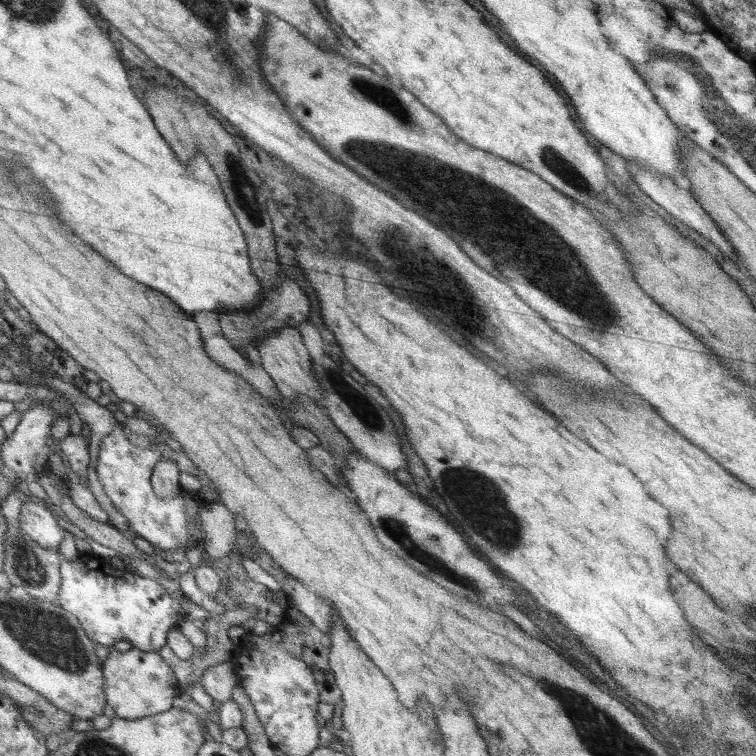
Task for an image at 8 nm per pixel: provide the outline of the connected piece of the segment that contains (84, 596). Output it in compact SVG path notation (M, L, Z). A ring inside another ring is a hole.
M80 555L74 562L61 563L62 586L56 601L70 611L93 642L111 648L119 640L128 640L133 648L158 652L166 645L171 628L178 628L178 620L187 617L181 604L167 590L151 578L114 570L112 566L98 566L92 556Z

